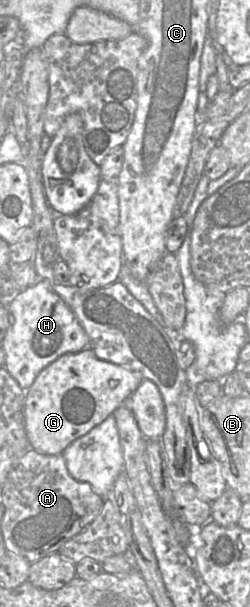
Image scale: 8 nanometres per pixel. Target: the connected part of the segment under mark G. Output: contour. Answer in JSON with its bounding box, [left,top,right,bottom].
[24,346,141,454]

